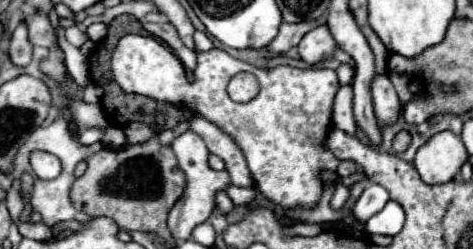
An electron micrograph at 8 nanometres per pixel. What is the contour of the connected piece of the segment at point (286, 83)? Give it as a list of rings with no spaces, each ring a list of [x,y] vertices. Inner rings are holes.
[[[209,50],[197,52],[193,86],[189,86],[181,98],[189,98],[185,106],[203,118],[209,118],[213,124],[221,126],[235,138],[247,158],[255,186],[271,202],[285,208],[311,208],[319,202],[323,190],[323,182],[317,178],[319,170],[335,172],[339,164],[339,160],[323,146],[325,136],[331,128],[331,108],[337,88],[339,82],[335,70],[313,68],[305,72],[293,66],[261,70],[229,56],[225,50]],[[239,72],[255,74],[261,86],[255,100],[245,104],[231,102],[225,92],[231,76]]]

